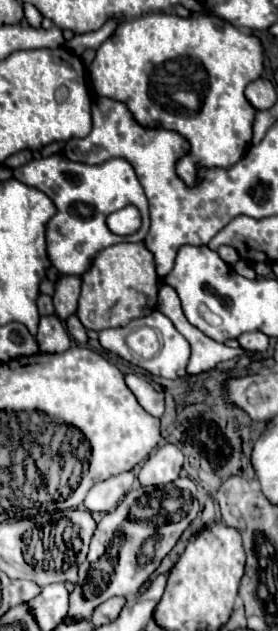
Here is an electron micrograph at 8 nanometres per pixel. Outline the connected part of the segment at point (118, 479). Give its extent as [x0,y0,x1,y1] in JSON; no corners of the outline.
[84,472,134,512]

